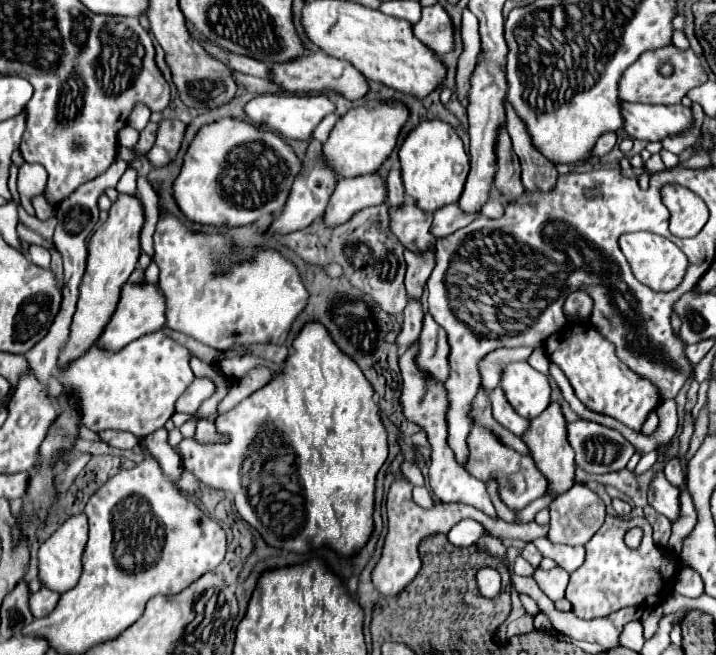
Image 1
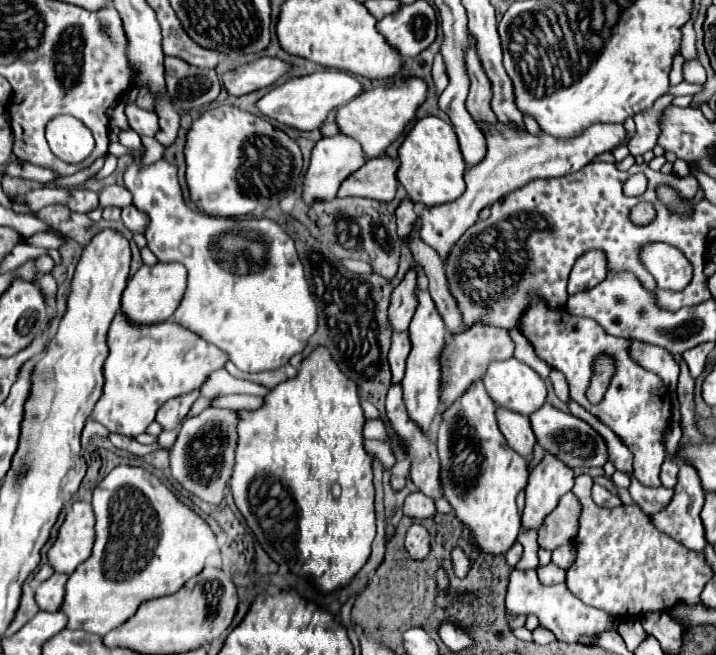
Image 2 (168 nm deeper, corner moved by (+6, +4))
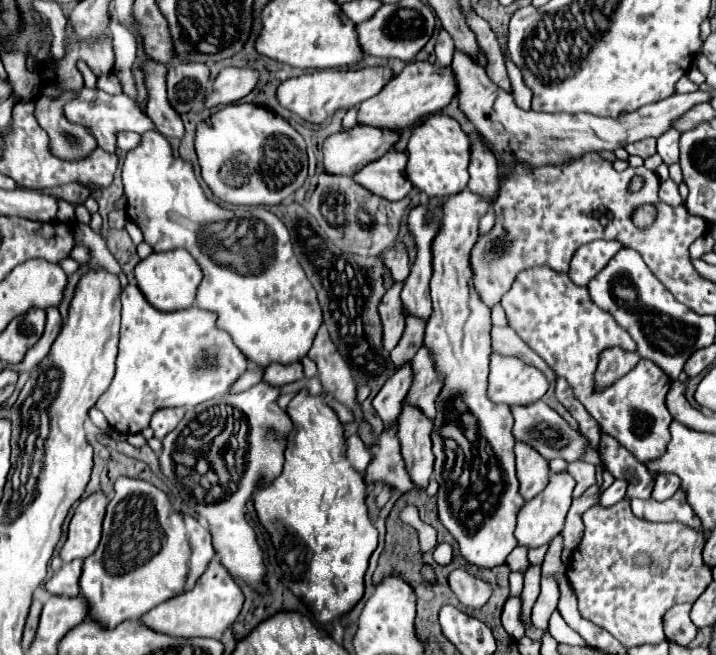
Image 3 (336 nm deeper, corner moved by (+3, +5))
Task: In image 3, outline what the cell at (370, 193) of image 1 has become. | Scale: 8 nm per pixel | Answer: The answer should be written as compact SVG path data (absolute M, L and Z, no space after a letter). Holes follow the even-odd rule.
M389 150L383 158L361 168L353 178L377 196L383 196L387 200L403 200L413 190L409 178L405 176L405 164L405 152Z

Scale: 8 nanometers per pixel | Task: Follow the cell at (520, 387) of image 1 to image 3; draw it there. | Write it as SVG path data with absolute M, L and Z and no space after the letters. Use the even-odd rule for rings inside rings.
M491 354L489 398L509 406L537 402L549 388L547 378L533 366L523 364L519 358Z

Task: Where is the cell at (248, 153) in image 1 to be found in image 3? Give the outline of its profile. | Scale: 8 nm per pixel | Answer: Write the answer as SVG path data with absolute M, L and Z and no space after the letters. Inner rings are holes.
M229 104L225 108L221 108L219 112L211 114L209 120L203 120L197 124L197 136L195 136L195 150L197 150L197 156L199 156L199 166L201 166L201 176L205 180L205 184L211 188L211 192L229 202L229 204L235 204L235 206L275 206L275 204L281 204L287 196L291 196L295 190L299 190L307 178L307 152L305 152L305 140L303 136L279 114L271 112L269 108L265 106L257 106L257 104Z

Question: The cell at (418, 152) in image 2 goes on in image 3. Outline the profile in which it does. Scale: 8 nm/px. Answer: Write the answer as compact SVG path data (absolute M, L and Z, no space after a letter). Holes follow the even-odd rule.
M433 114L423 124L419 124L407 144L409 164L407 174L415 188L425 192L427 196L447 198L461 190L465 190L469 182L469 136L463 132L457 120L445 114Z

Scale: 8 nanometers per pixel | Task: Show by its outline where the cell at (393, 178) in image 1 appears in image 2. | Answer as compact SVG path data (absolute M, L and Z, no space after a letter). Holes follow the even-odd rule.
M402 199L400 205L396 207L396 219L398 219L398 233L400 239L406 237L406 233L412 227L412 221L416 219L416 211L414 211L414 203L410 199Z

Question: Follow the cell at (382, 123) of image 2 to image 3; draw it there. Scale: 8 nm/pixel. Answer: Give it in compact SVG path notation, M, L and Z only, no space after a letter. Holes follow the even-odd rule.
M417 60L407 64L401 74L393 76L379 94L359 104L359 124L401 130L423 116L443 110L453 100L455 94L457 94L457 80L451 68Z

